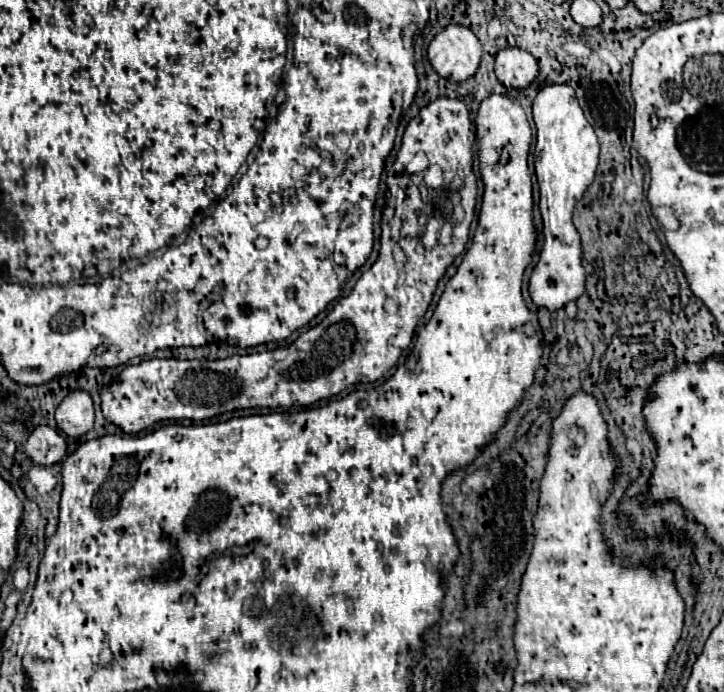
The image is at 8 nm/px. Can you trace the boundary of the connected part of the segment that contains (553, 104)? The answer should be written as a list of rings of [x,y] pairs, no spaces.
[[[548,84],[544,86],[532,104],[534,112],[534,124],[538,132],[536,142],[536,178],[540,186],[540,212],[544,220],[544,246],[540,252],[540,260],[532,272],[528,292],[536,306],[544,306],[548,310],[560,310],[570,300],[578,300],[586,290],[586,272],[582,266],[582,246],[580,246],[580,234],[576,232],[572,224],[572,212],[576,202],[586,194],[588,186],[594,180],[596,168],[598,168],[598,138],[594,134],[592,124],[586,120],[578,98],[572,88],[566,88],[566,84]]]

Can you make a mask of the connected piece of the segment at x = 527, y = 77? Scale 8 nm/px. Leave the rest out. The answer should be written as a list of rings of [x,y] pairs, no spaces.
[[[504,48],[496,56],[496,76],[506,88],[528,88],[538,76],[538,62],[520,48]]]

